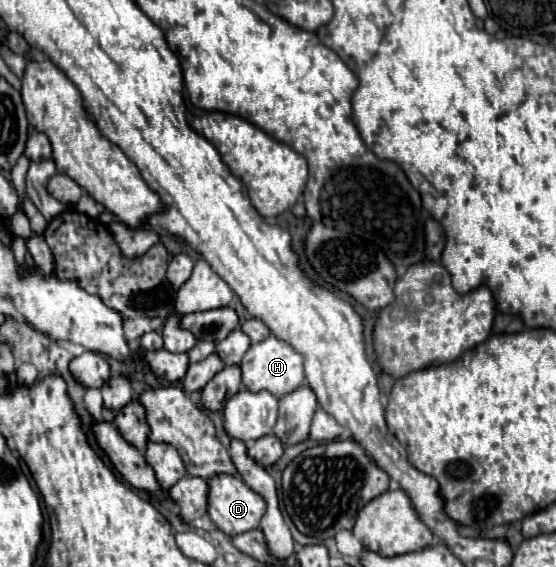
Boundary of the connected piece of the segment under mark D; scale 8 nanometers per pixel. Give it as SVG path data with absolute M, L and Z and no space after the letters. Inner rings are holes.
M218 474L216 478L208 480L208 514L210 520L218 526L228 536L236 536L240 532L248 532L252 528L258 528L260 518L266 512L266 502L252 492L240 476L230 476L230 474Z

